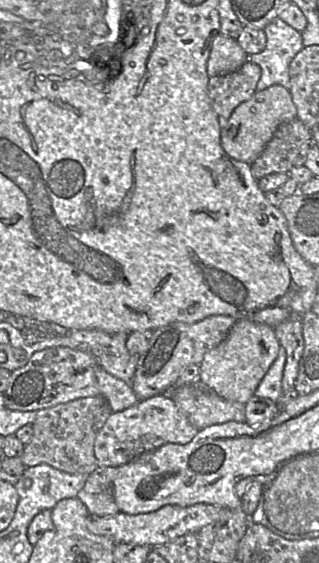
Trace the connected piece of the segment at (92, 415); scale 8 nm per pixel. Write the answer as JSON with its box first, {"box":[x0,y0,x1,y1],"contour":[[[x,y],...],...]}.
{"box":[21,396,112,474],"contour":[[[103,396],[79,398],[37,411],[33,435],[24,447],[21,462],[26,467],[48,464],[69,474],[91,474],[98,468],[94,455],[96,435],[112,413]]]}

